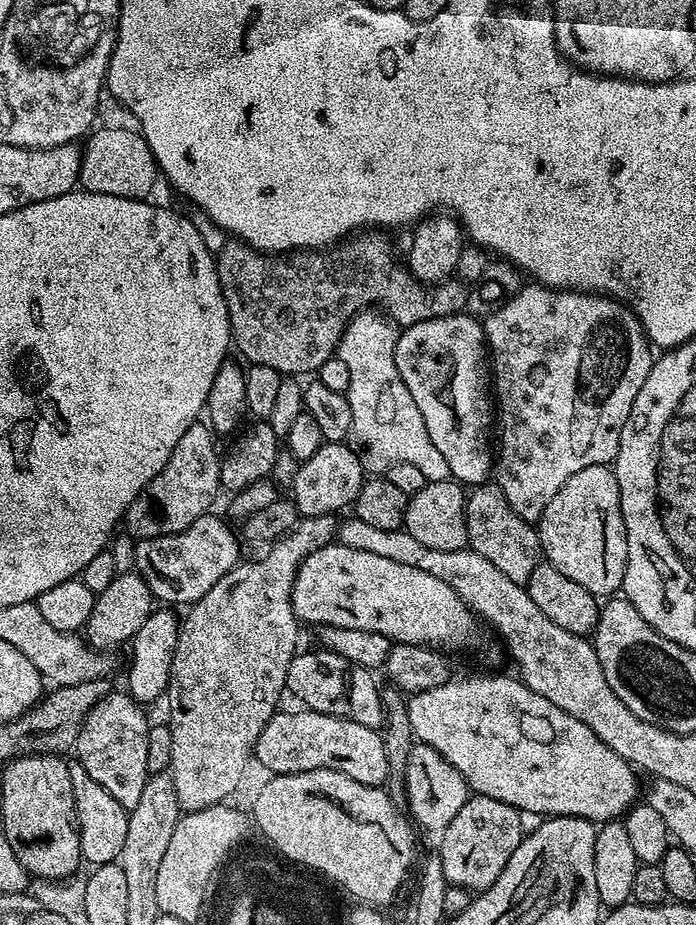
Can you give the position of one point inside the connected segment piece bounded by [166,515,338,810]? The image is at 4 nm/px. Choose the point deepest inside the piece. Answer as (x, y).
(235, 648)

